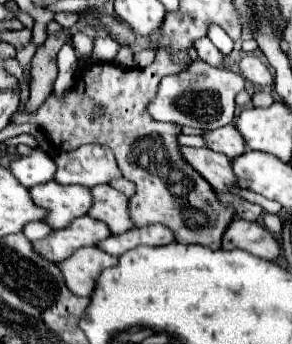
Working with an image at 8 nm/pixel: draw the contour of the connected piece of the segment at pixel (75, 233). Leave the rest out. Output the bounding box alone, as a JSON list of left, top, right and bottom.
[32,215,110,263]

